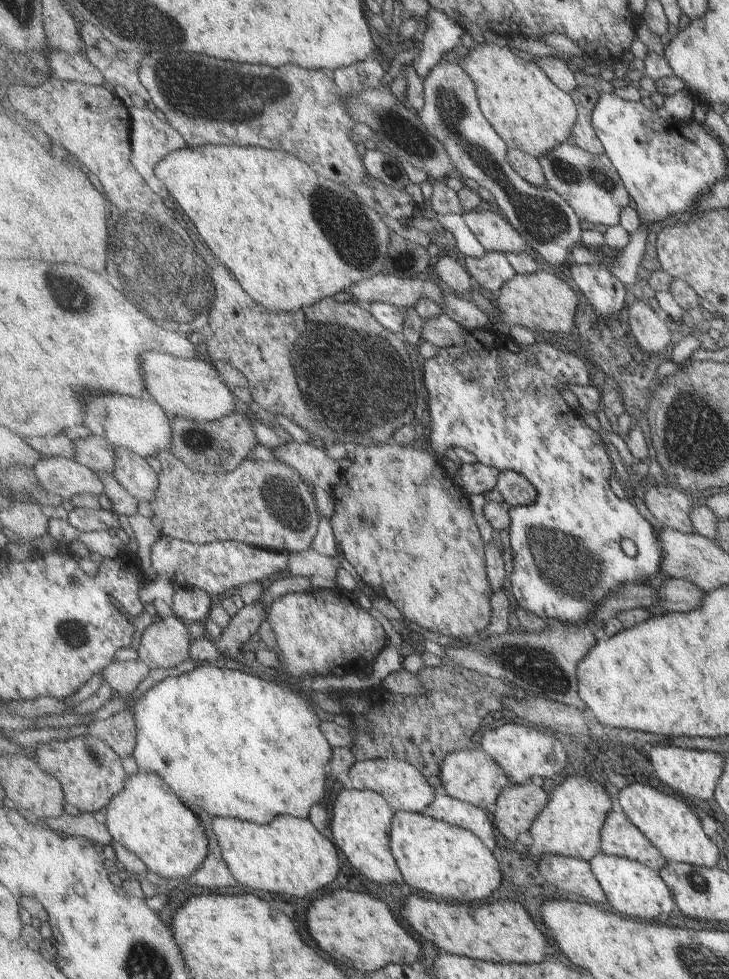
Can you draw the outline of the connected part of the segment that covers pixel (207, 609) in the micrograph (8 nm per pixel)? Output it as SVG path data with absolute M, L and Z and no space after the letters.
M177 586L172 594L171 610L186 624L198 623L210 616L213 600L198 586Z

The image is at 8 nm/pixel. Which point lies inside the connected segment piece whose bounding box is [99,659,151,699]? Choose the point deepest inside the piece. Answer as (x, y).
(124, 676)

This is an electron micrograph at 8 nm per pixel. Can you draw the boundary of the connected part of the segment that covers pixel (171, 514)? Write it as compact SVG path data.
M159 450L155 455L160 463L160 472L157 474L160 483L151 506L155 512L153 524L163 535L200 545L239 541L282 553L300 553L311 550L324 525L321 509L314 495L315 487L307 483L293 468L278 463L276 459L268 462L245 459L237 470L215 473L193 470L168 450Z

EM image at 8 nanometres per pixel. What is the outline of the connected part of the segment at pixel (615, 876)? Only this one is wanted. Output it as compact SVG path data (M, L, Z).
M603 851L590 863L597 880L600 880L604 888L609 906L620 915L629 916L632 919L655 920L659 914L671 914L671 910L675 910L669 889L657 871L650 869L648 865L625 857L608 855Z

